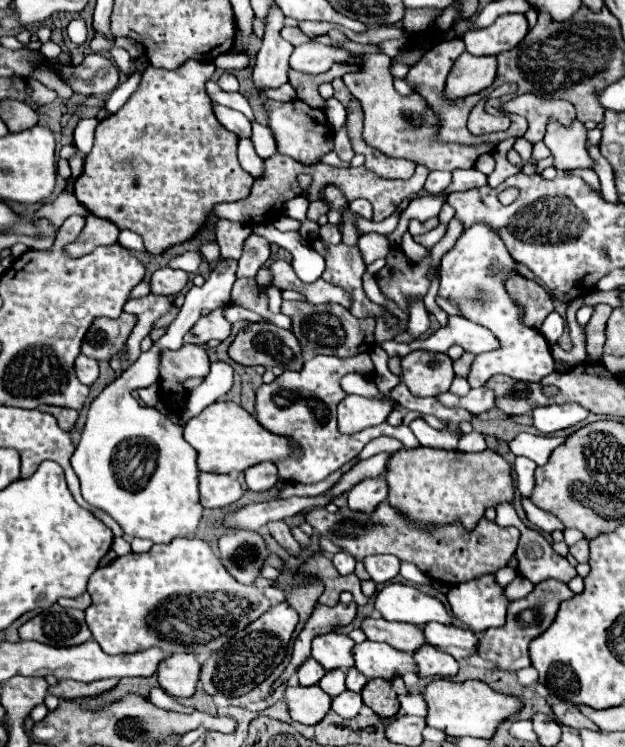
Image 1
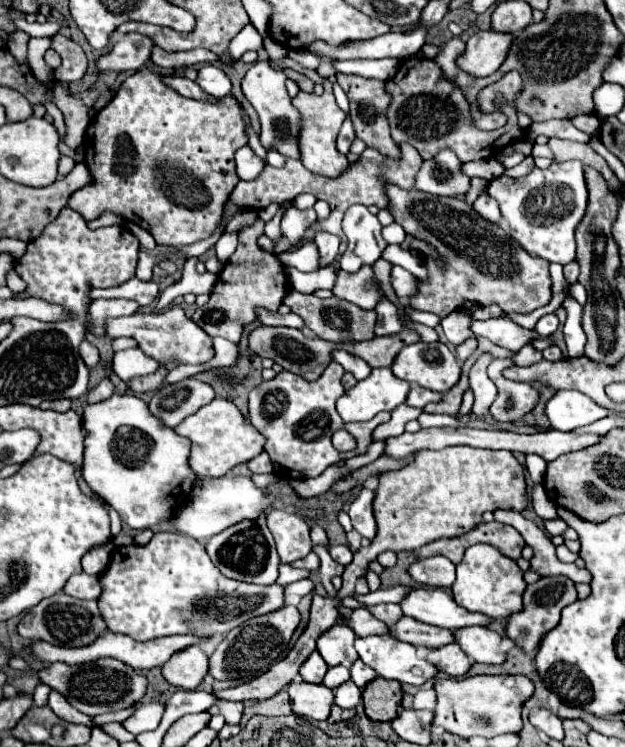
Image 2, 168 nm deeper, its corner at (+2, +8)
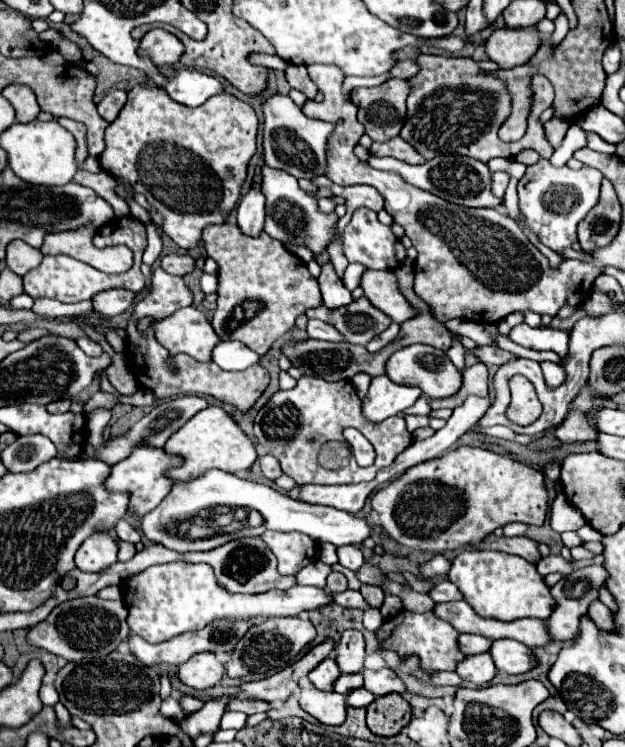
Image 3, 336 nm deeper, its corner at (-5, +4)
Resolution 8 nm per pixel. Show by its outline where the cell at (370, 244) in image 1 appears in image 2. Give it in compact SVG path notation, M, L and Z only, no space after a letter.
M362 266L354 274L346 274L344 270L336 272L336 282L332 286L332 294L336 298L348 300L364 310L372 310L382 296L378 286L374 286L376 278L370 266Z

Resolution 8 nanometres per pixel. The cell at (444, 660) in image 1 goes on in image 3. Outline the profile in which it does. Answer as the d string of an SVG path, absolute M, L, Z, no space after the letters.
M475 654L475 656L467 656L463 662L457 664L457 674L465 680L465 682L473 682L473 684L485 684L491 682L497 674L497 668L493 664L493 656L491 654Z

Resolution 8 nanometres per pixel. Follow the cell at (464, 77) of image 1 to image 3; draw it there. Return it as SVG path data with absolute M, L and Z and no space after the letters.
M535 26L499 28L485 42L485 52L501 68L515 68L529 62L541 44L543 40Z

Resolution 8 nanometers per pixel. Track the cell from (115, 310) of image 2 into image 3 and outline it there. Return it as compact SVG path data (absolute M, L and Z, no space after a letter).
M111 288L111 290L103 290L103 292L95 294L91 300L93 300L95 312L111 318L111 316L125 312L133 304L133 298L135 298L135 294L125 288Z

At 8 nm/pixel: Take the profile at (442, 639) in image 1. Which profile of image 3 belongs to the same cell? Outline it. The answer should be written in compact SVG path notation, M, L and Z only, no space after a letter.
M495 640L491 654L497 670L507 674L525 674L539 666L539 660L533 656L531 648L517 640Z

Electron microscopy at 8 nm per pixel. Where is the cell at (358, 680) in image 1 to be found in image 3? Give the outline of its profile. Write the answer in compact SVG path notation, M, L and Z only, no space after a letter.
M383 668L383 670L377 670L377 672L363 670L361 674L365 678L365 688L369 692L373 692L375 696L385 696L385 694L391 694L391 692L407 694L403 680L389 668Z

